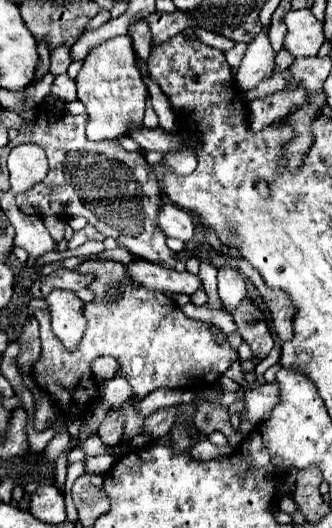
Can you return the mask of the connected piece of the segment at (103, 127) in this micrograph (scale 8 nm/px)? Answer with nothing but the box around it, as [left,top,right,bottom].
[76,34,148,140]

